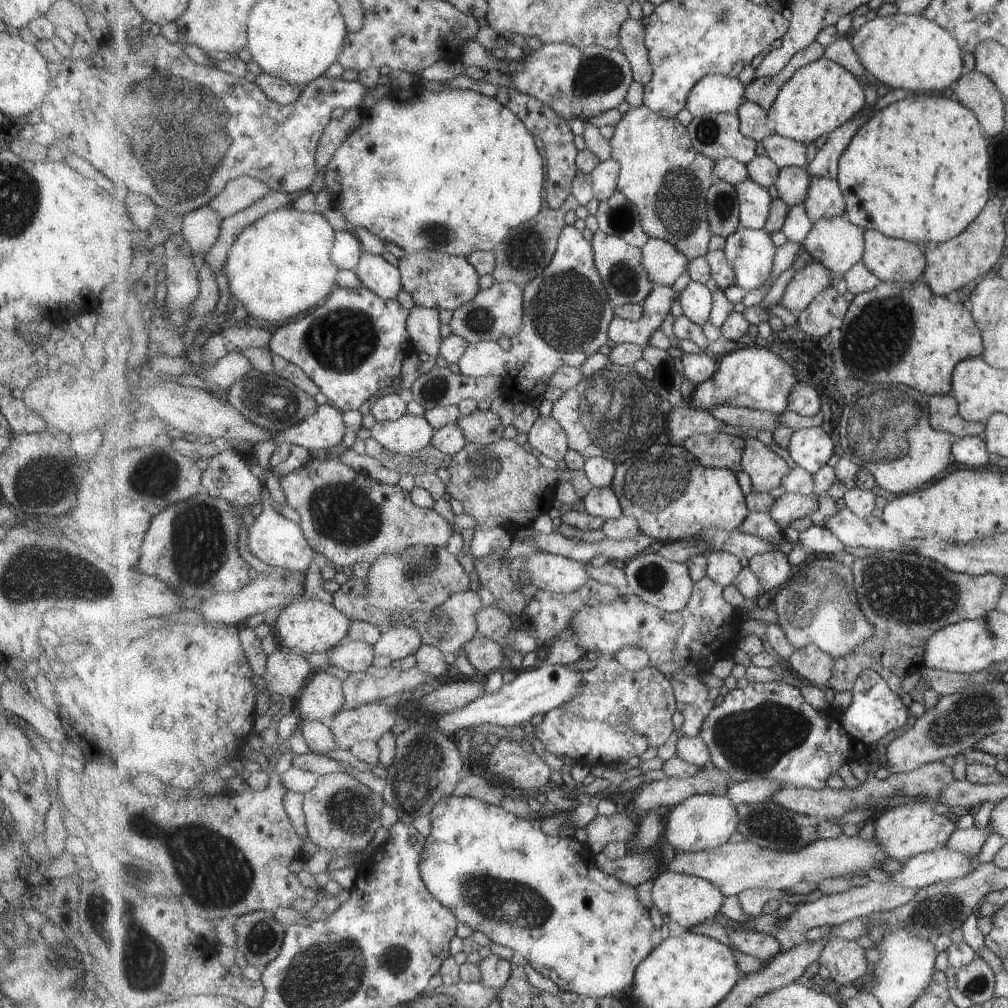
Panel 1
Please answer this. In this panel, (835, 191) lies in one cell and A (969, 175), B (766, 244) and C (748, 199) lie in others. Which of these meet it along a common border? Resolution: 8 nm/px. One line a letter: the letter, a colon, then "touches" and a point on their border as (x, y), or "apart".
A: touches (844, 195)
B: apart
C: apart

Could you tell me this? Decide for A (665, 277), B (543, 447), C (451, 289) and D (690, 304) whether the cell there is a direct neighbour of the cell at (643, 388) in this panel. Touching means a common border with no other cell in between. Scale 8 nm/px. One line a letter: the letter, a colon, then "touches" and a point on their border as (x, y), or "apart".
A: apart
B: touches (564, 430)
C: apart
D: apart

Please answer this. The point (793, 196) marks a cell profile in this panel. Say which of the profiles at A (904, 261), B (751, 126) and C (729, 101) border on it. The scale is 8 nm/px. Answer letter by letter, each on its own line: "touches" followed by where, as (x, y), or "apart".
A: apart
B: apart
C: apart

